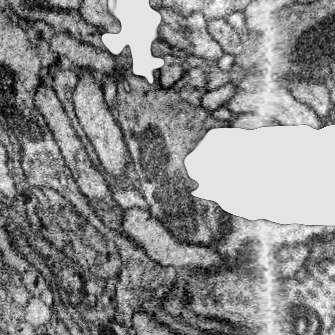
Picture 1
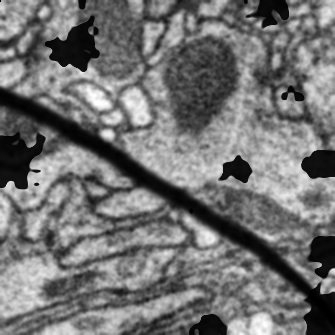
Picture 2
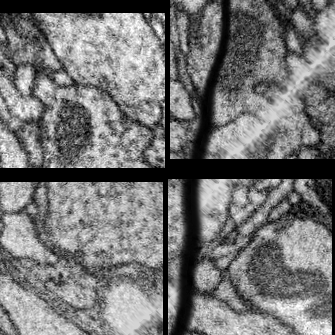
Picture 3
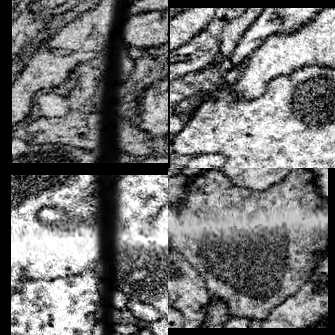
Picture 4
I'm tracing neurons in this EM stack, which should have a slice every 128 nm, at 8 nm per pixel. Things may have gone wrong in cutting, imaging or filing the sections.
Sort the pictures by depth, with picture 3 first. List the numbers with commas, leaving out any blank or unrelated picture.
3, 4, 2, 1

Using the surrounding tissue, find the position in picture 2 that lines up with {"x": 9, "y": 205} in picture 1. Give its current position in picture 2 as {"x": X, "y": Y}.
{"x": 164, "y": 308}

